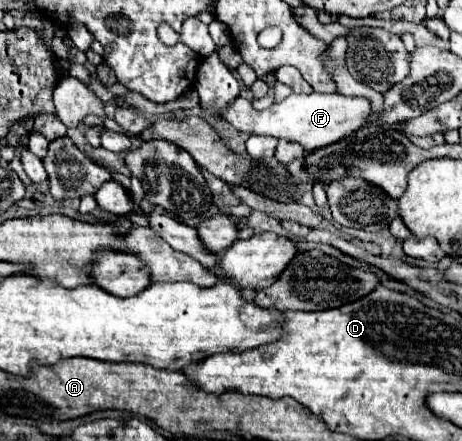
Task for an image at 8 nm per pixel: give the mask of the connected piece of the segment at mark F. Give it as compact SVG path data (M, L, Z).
M309 93L309 95L289 95L281 103L273 103L269 109L255 111L251 101L237 97L225 109L225 119L239 131L249 135L271 135L277 139L291 139L303 145L305 151L315 151L319 147L337 143L351 133L365 127L371 115L371 101L365 97L345 97L341 93Z

